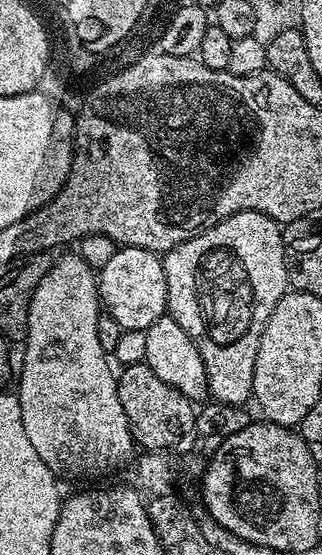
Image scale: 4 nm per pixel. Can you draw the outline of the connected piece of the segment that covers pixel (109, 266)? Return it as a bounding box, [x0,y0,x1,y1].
[98,247,168,332]

